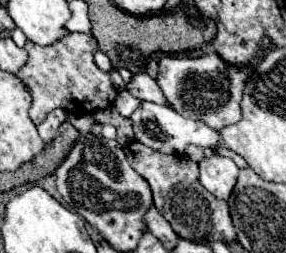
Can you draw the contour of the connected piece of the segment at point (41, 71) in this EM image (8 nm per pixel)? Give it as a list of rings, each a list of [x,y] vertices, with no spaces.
[[[73,32],[51,46],[39,46],[27,40],[25,50],[29,54],[29,60],[21,68],[19,78],[33,96],[29,116],[35,124],[41,124],[55,108],[63,108],[65,112],[75,116],[85,116],[113,106],[117,90],[111,86],[111,74],[99,70],[93,62],[93,56],[97,52],[97,40],[93,38],[93,34]]]

